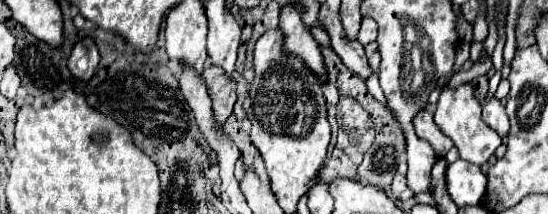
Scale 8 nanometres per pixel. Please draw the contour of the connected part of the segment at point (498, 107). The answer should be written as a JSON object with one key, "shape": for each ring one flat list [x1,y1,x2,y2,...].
{"shape":[[492,98,488,104,484,104,484,110,482,110,482,120,494,130,498,132,498,136,508,136,508,130,510,130,510,124,508,124,508,116,504,112,504,104,496,98]]}

